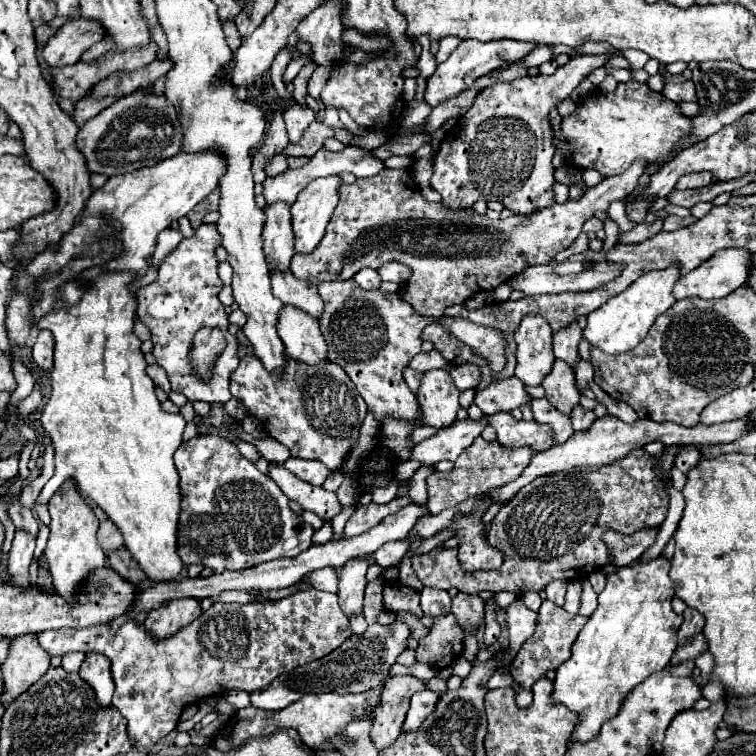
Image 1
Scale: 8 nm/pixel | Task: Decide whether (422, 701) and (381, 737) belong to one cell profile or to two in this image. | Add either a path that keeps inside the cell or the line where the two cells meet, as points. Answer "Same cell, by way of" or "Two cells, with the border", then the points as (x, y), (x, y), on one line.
Two cells, with the border (403, 731), (402, 726), (406, 714), (409, 710), (410, 698), (416, 692), (421, 692), (425, 689)

